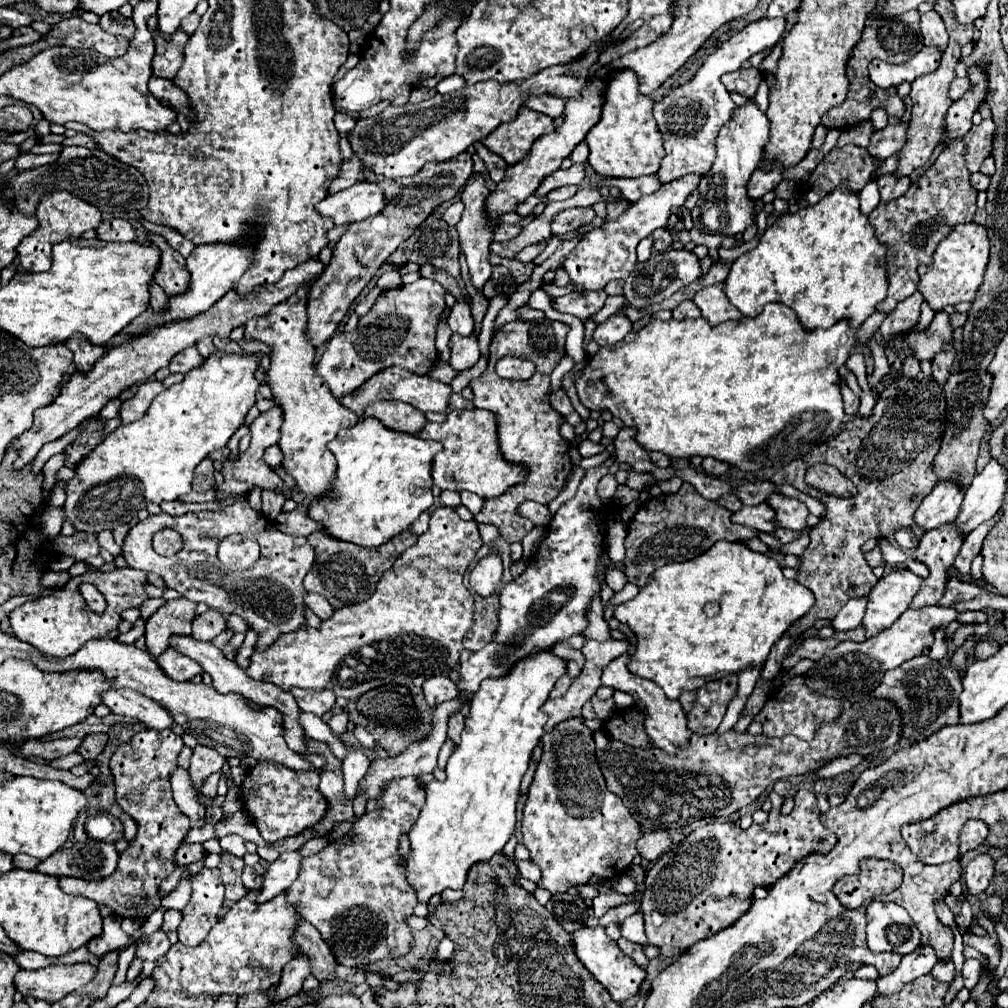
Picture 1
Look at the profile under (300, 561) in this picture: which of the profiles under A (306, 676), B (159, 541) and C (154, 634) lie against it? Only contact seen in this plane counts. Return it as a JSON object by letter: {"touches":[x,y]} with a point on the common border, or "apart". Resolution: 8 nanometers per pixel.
{"A":{"touches":[278,636]},"B":{"touches":[166,554]},"C":{"touches":[189,599]}}

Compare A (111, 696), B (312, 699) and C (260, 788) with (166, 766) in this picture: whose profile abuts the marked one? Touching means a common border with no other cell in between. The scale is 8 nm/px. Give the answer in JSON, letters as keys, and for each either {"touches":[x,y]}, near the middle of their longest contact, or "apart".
{"A":{"touches":[158,729]},"B":"apart","C":"apart"}

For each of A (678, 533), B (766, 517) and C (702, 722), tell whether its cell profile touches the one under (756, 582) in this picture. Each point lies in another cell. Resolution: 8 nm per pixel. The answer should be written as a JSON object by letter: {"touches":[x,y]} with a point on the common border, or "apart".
{"A":{"touches":[689,559]},"B":"apart","C":{"touches":[715,679]}}

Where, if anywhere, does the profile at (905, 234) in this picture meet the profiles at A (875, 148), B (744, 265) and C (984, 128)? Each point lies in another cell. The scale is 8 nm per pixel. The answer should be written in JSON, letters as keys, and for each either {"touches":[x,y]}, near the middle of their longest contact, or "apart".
{"A":"apart","B":{"touches":[884,259]},"C":{"touches":[966,155]}}

